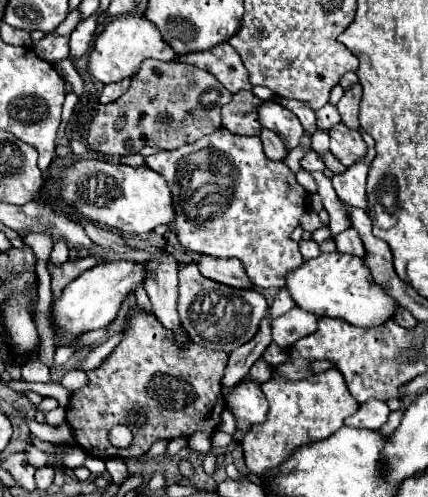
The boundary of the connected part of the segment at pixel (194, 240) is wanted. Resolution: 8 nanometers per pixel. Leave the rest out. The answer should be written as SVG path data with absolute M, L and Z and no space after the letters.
M221 127L193 145L149 155L147 165L161 173L169 183L177 213L173 225L185 249L199 255L239 259L255 287L283 287L287 273L303 265L299 245L291 241L289 235L299 225L299 217L307 211L309 193L297 183L287 165L269 161L265 157L259 137L239 137Z

